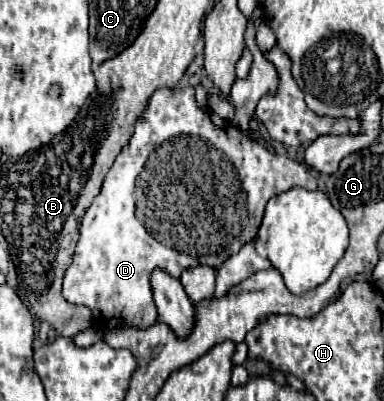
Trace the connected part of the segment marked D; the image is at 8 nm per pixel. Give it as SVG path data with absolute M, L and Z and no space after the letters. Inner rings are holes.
M193 87L183 91L161 89L151 97L129 145L117 155L103 181L101 193L83 217L73 263L63 279L63 297L69 303L89 307L95 323L101 327L151 327L157 321L149 287L149 275L155 267L165 269L171 277L179 277L185 269L195 265L217 269L229 255L235 255L243 243L255 239L267 201L293 187L317 189L317 179L305 165L269 153L263 145L251 141L243 131L237 131L237 127L229 125L213 111L199 109ZM155 235L163 235L163 241Z

